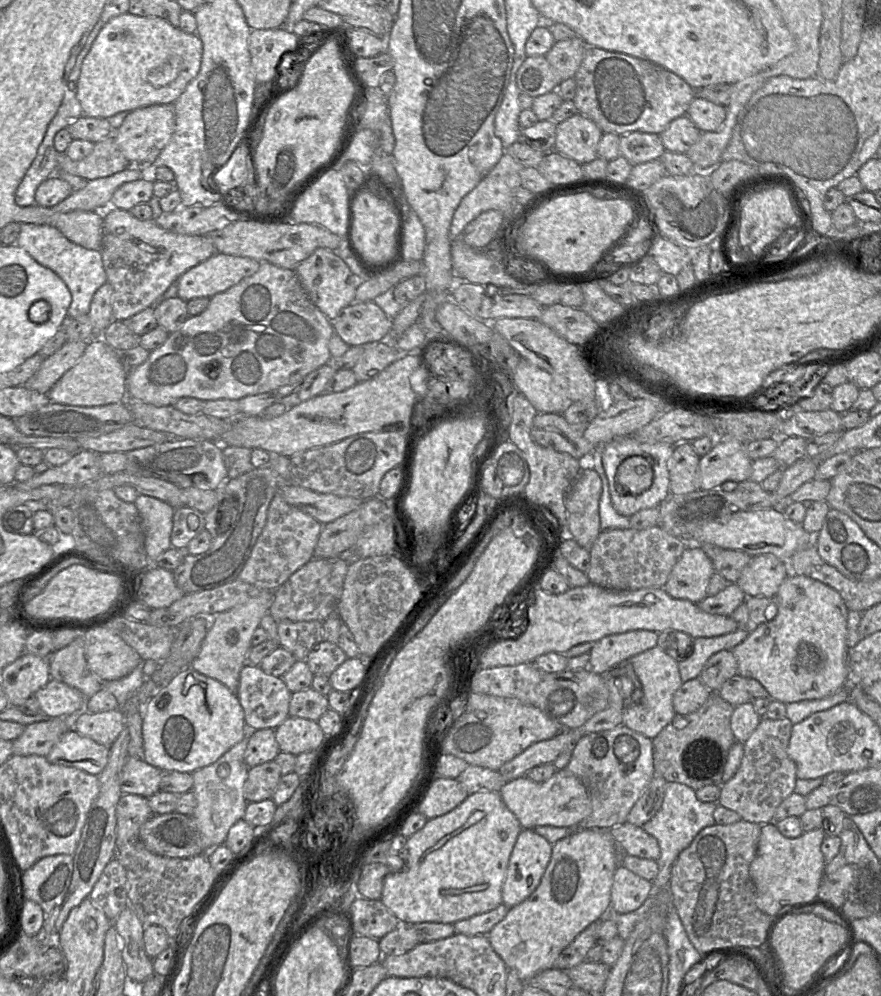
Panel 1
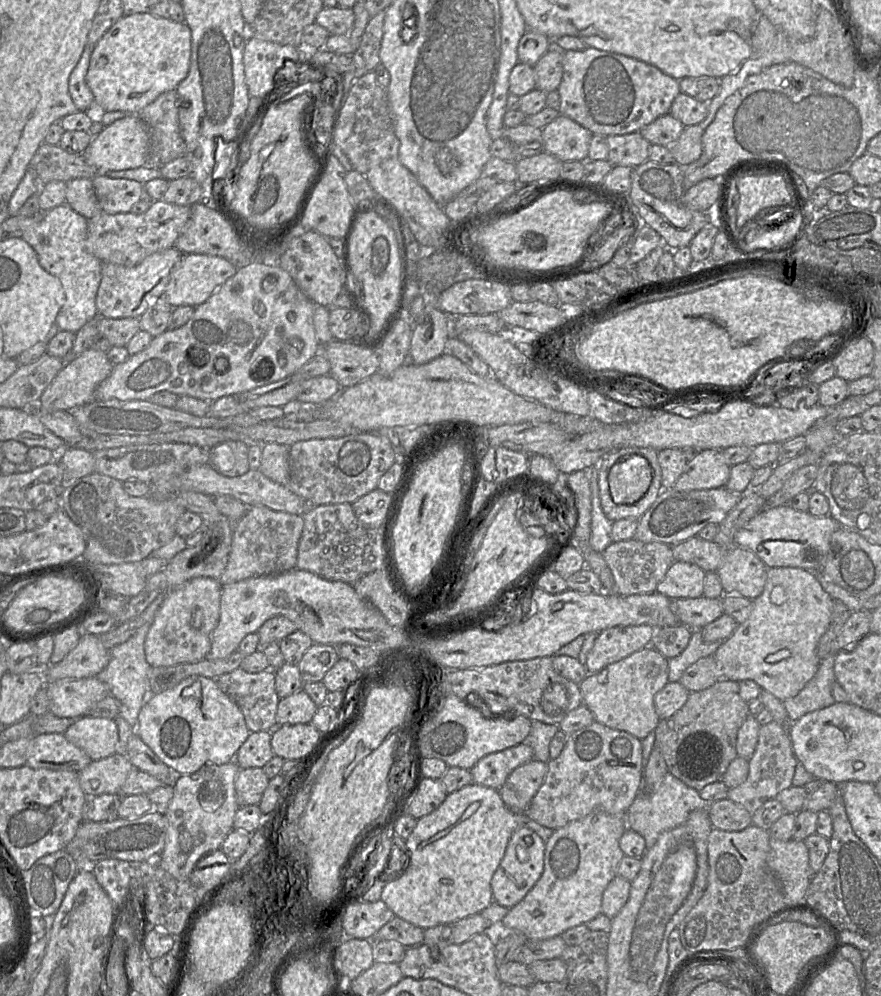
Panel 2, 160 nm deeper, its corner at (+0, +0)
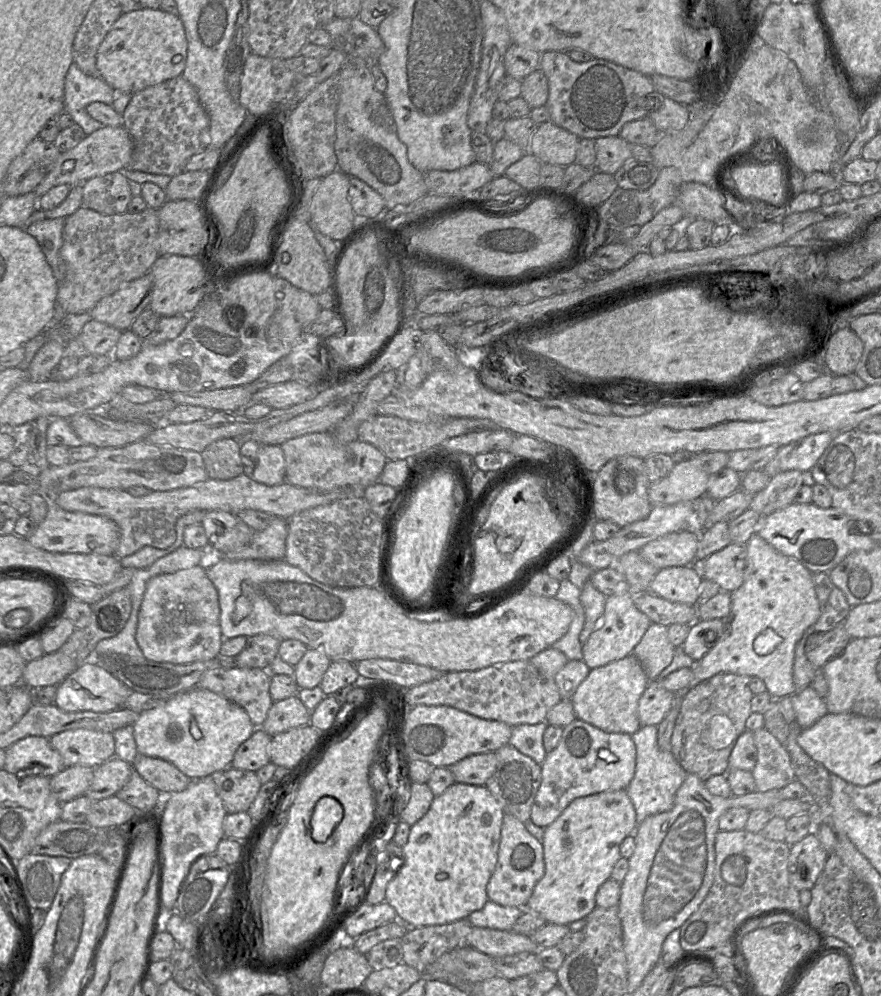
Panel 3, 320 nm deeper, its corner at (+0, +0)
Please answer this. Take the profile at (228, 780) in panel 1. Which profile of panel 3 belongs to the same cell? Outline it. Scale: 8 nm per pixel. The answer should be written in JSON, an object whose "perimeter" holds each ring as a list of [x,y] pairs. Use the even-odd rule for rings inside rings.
{"perimeter":[[[211,775],[192,779],[190,785],[181,792],[163,795],[163,804],[159,808],[162,816],[165,860],[162,903],[164,910],[173,910],[180,887],[195,860],[209,853],[217,853],[218,844],[225,837],[223,821],[228,813]]]}

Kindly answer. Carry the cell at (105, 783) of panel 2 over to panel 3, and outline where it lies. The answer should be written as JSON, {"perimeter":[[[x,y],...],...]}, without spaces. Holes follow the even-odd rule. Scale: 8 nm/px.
{"perimeter":[[[70,766],[50,777],[50,788],[58,801],[65,803],[84,795],[93,780],[94,769]]]}

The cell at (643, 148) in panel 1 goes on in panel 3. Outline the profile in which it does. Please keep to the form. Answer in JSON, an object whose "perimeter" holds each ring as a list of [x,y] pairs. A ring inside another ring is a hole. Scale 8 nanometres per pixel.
{"perimeter":[[[618,135],[600,137],[594,142],[597,171],[614,175],[628,159],[632,158],[631,144]]]}

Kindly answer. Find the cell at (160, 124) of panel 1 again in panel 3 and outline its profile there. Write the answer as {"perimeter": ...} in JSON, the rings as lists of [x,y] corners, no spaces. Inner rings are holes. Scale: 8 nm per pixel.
{"perimeter":[[[104,126],[87,135],[76,147],[61,153],[50,172],[34,190],[37,198],[59,185],[75,186],[128,166],[133,152],[133,141],[124,126]]]}

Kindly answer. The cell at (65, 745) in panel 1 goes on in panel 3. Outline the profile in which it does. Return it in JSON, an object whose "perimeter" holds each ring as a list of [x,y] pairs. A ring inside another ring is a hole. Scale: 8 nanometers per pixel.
{"perimeter":[[[28,736],[12,744],[5,752],[3,769],[18,777],[52,777],[65,768],[49,738]]]}

